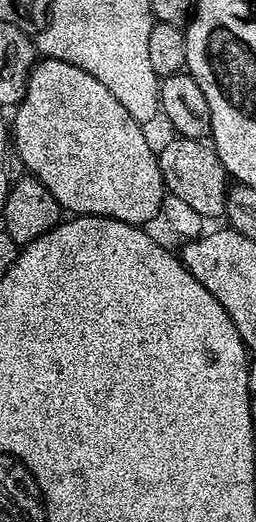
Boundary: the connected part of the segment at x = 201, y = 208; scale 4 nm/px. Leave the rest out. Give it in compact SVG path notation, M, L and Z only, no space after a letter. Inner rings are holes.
M172 137L164 148L159 148L158 158L167 194L186 201L186 205L190 205L190 209L194 209L194 213L198 213L205 221L224 215L230 176L215 147L203 139Z

